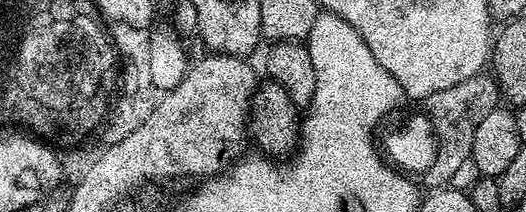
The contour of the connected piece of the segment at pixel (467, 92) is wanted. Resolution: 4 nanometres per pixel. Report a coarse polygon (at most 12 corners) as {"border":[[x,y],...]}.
{"border":[[481,72],[429,98],[438,150],[427,190],[449,186],[471,160],[498,82]]}

